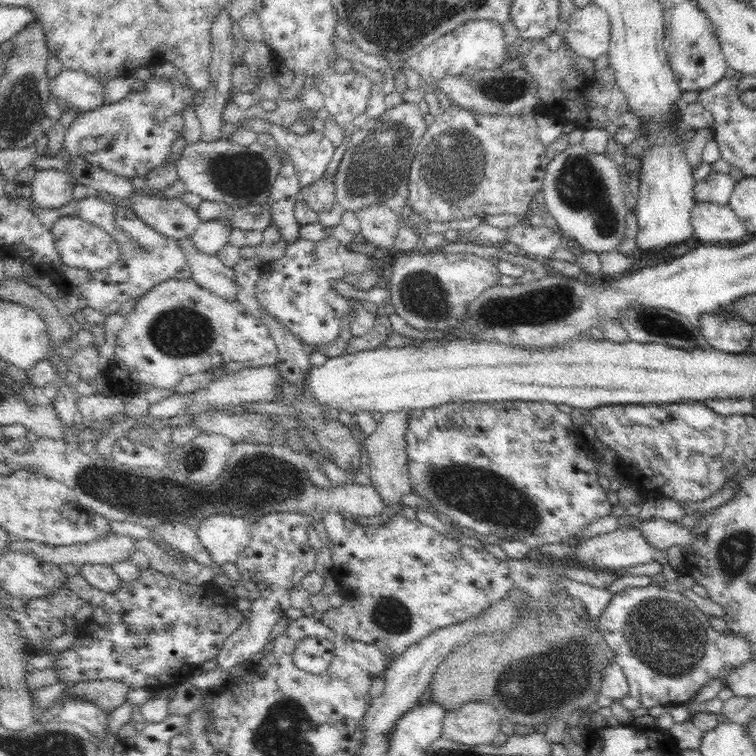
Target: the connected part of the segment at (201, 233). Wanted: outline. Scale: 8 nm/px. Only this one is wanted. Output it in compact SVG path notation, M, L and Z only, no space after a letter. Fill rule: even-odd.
M208 220L201 222L192 239L196 250L216 255L218 250L228 244L228 237L233 226L227 220Z

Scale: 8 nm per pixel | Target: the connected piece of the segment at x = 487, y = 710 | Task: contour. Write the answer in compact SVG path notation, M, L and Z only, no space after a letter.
M470 701L443 716L441 736L466 746L488 744L500 732L500 721L490 703Z

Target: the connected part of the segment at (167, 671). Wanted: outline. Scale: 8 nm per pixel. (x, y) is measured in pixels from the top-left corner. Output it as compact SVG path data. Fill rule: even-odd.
M152 568L139 573L140 576L130 582L122 581L116 592L98 590L80 575L67 576L65 587L73 590L83 602L88 602L93 608L94 618L90 618L90 628L80 627L80 636L92 636L94 642L78 642L76 637L73 646L58 656L57 661L50 667L56 671L58 681L76 684L114 679L133 688L170 691L175 684L192 676L192 671L201 667L204 662L216 659L230 634L244 626L242 611L237 609L234 601L228 599L226 592L213 582L192 585L173 576L163 576ZM212 620L220 624L218 632L208 628Z

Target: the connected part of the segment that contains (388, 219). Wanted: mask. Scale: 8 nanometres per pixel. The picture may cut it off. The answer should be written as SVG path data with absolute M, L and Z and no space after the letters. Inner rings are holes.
M372 204L356 212L360 223L360 233L365 242L387 252L394 252L394 242L398 234L399 216L385 204Z

